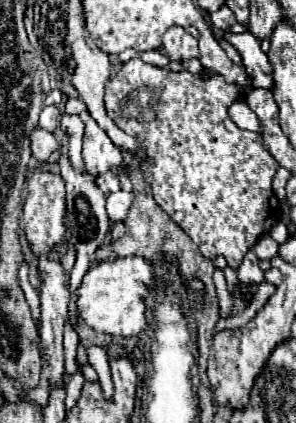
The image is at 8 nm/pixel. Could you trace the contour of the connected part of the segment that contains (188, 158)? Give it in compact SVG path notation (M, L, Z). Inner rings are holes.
M134 58L134 60L130 60L130 62L122 64L122 68L118 70L118 74L116 74L116 76L110 80L110 84L106 86L106 96L104 96L104 106L106 106L108 116L116 122L116 126L118 126L120 130L124 130L126 134L134 136L134 138L138 140L140 148L146 152L146 162L140 164L140 170L142 170L142 176L144 176L146 184L152 188L152 194L154 194L156 204L192 238L192 242L200 248L200 252L202 252L204 258L214 260L216 256L224 256L226 262L228 262L228 266L230 266L232 270L238 270L238 266L240 266L244 254L256 244L256 240L258 240L260 236L268 234L270 228L280 220L278 200L276 200L276 194L274 194L274 190L272 190L272 176L276 174L280 166L271 156L270 152L264 148L262 136L259 133L240 130L240 128L230 120L230 116L228 116L228 106L232 106L236 100L242 100L242 86L240 86L240 84L228 84L228 82L224 80L224 76L220 76L220 74L216 74L216 72L206 70L206 76L196 76L196 74L190 74L190 72L172 72L172 70L166 70L166 68L158 68L158 66L146 64L146 62L142 62L140 58ZM142 86L150 86L150 88L158 88L158 90L160 90L160 102L158 102L158 106L156 106L156 120L146 122L146 124L140 124L140 122L136 122L136 120L120 118L120 116L118 116L118 106L120 106L120 102L128 96L130 90L138 90L138 88L142 88Z

